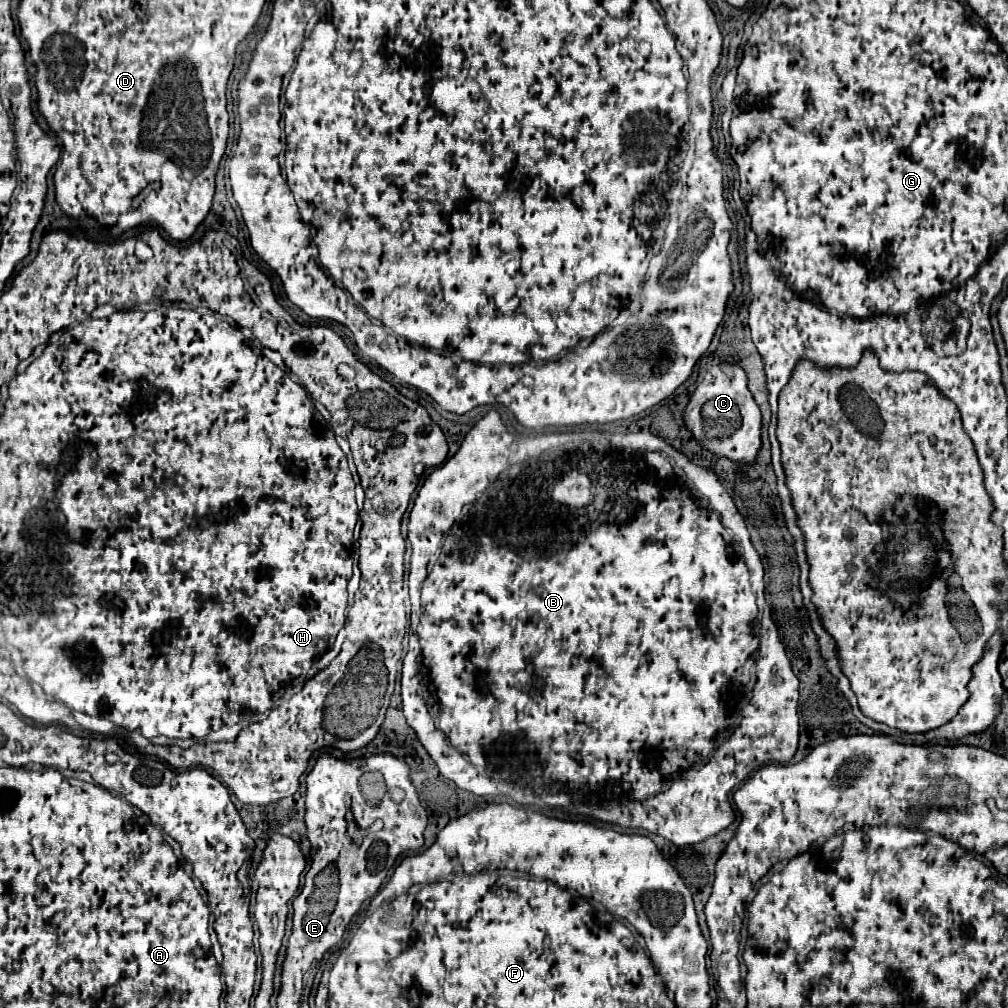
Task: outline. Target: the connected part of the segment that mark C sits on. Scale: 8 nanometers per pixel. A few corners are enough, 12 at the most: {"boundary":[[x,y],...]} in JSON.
{"boundary":[[712,366],[684,426],[710,454],[754,466],[762,414],[746,372]]}

